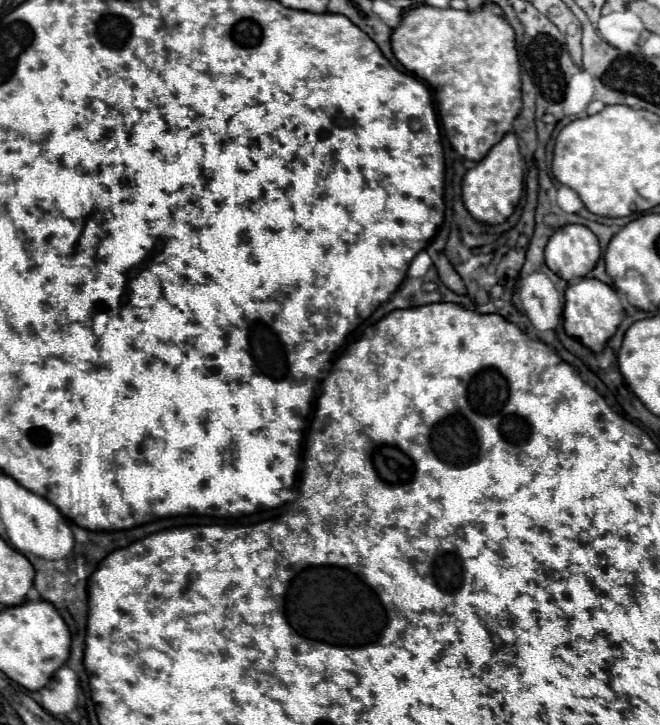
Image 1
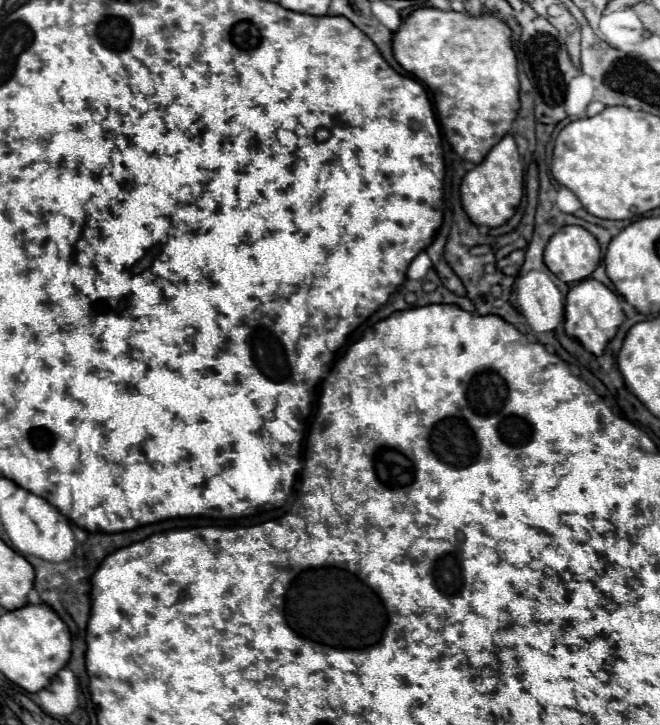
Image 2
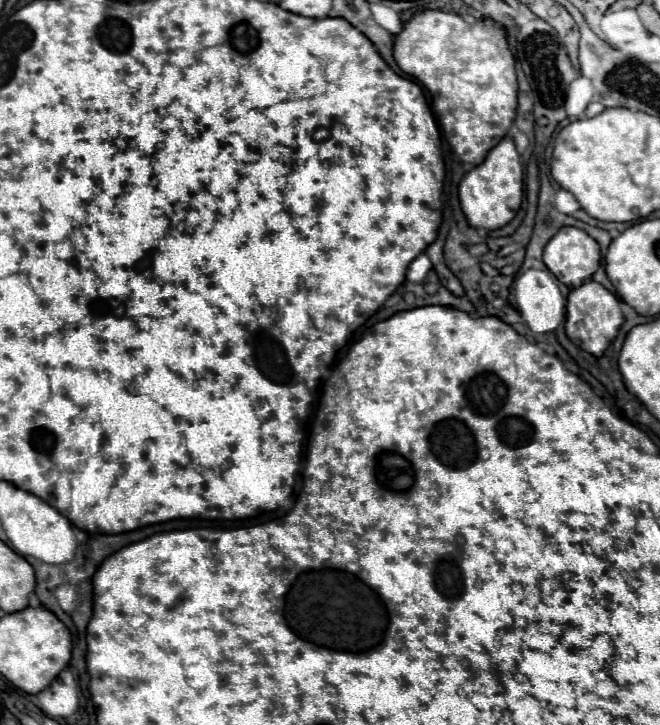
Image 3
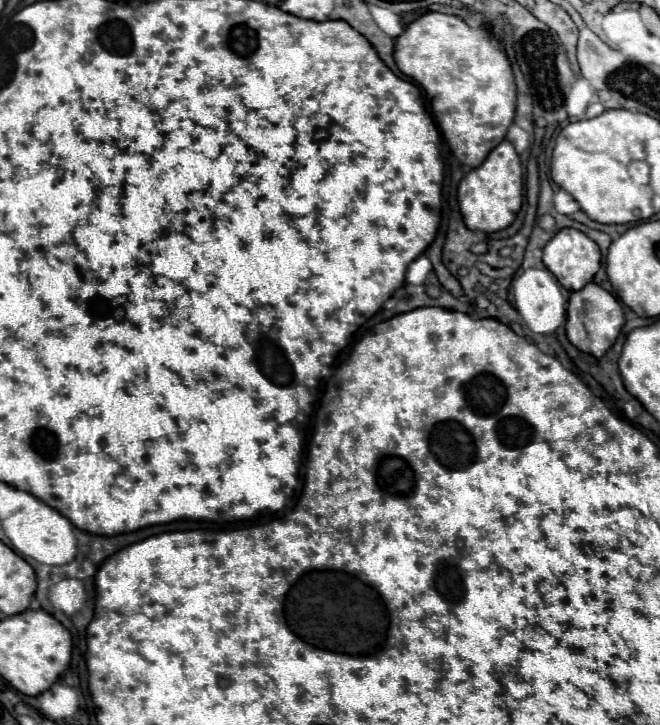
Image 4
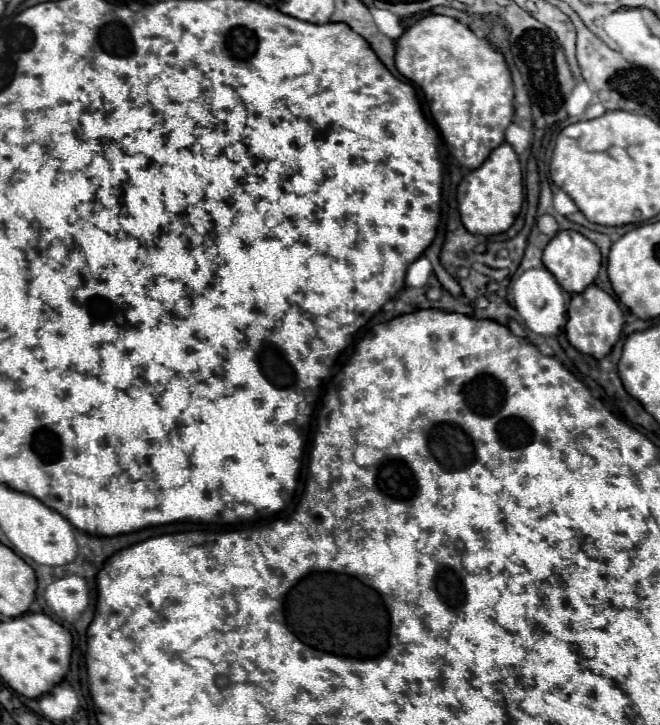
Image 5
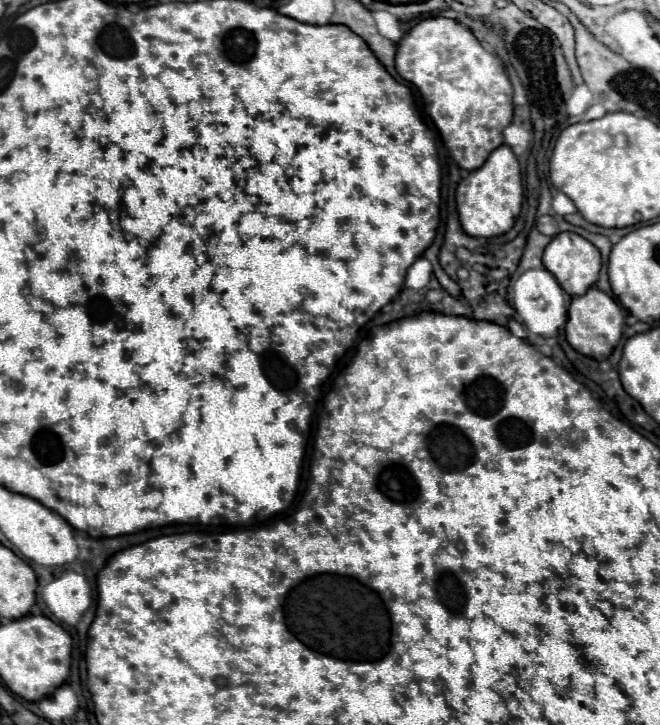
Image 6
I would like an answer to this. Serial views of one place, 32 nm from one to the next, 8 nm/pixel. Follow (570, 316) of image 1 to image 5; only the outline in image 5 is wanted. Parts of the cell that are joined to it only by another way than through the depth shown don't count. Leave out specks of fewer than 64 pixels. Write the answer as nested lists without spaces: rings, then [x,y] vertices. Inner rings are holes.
[[[590,284],[584,292],[574,294],[572,300],[570,300],[566,336],[576,350],[580,350],[584,354],[590,354],[590,356],[600,360],[612,350],[616,340],[620,338],[620,332],[622,332],[624,324],[624,314],[622,314],[620,304],[616,302],[616,298],[610,296],[608,292],[604,292],[602,288],[598,288],[596,284]]]

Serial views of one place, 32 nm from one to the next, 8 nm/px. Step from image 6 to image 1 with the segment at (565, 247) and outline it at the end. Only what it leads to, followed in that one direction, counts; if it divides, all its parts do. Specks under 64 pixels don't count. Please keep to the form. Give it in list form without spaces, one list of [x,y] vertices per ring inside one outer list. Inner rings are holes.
[[[582,224],[558,228],[546,244],[546,264],[564,280],[586,276],[598,262],[600,244],[596,234]]]

